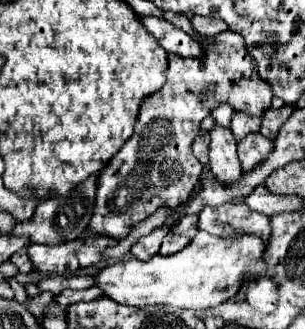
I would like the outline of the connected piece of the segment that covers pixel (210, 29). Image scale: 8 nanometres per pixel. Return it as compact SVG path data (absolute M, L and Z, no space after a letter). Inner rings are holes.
M194 16L194 18L192 18L192 24L194 24L194 28L196 28L202 36L206 36L206 38L210 38L210 40L228 30L226 22L216 20L216 18Z

